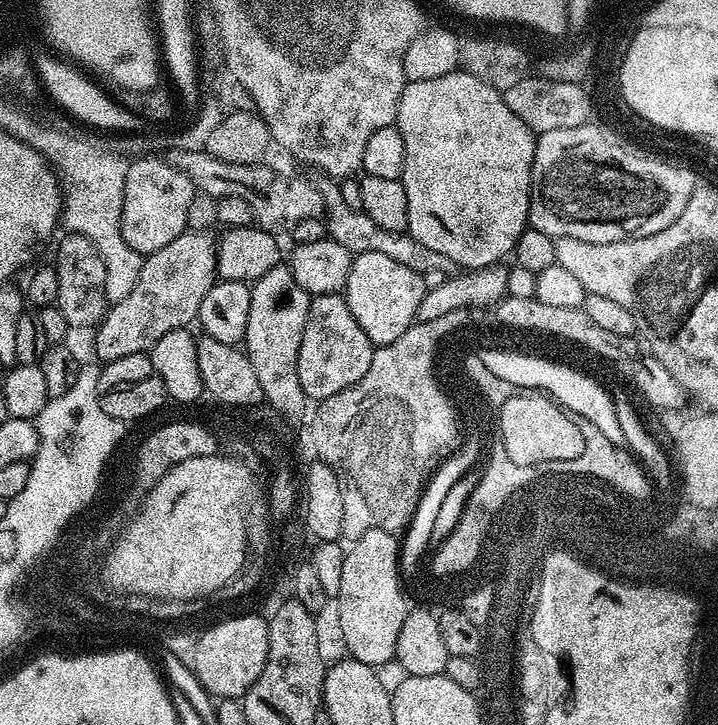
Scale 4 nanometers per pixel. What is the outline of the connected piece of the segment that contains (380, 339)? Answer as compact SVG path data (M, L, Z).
M358 252L353 255L343 297L350 306L350 314L362 326L373 346L394 342L417 323L418 306L422 306L425 289L422 275L402 266L389 255L378 252Z

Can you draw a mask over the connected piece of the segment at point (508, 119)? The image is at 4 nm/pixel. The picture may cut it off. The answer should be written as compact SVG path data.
M465 70L442 74L442 78L407 81L395 127L402 134L402 142L406 142L406 166L399 181L406 190L407 234L427 249L450 258L460 270L490 268L501 263L529 227L528 207L536 153L534 133L506 106L499 91Z

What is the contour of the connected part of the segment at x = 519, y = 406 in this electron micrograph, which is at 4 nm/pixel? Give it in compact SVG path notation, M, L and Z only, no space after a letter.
M520 392L509 395L508 401L500 404L500 448L516 464L536 465L555 462L559 459L574 459L584 456L585 429L561 406L539 392Z

